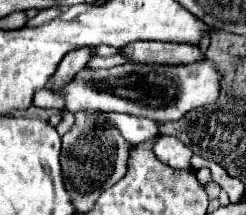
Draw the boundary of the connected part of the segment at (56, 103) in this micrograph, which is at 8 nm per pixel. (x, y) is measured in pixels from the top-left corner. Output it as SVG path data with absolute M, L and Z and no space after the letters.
M41 89L34 94L32 103L40 108L63 109L65 107L63 97L45 89Z

